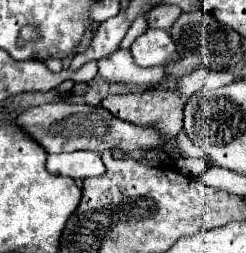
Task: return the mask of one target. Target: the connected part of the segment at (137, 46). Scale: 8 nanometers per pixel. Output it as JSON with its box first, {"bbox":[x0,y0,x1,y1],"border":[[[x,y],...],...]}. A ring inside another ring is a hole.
{"bbox":[129,29,175,67],"border":[[[147,29],[143,35],[139,35],[133,45],[129,47],[135,65],[139,67],[153,67],[161,63],[171,63],[171,57],[175,53],[175,43],[167,31],[161,29]]]}

